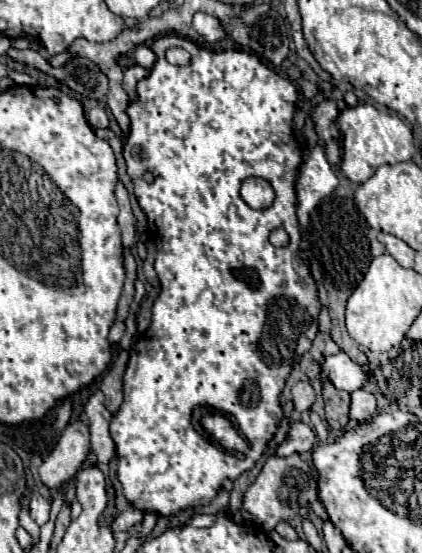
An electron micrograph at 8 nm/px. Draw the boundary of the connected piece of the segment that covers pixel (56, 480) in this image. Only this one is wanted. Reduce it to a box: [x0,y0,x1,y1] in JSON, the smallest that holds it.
[39,420,89,488]

